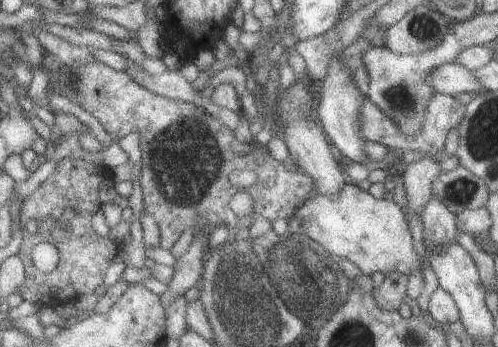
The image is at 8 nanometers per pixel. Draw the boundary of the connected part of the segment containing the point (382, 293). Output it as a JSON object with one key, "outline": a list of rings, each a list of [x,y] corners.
{"outline":[[[398,270],[386,276],[382,285],[375,290],[375,298],[384,311],[399,311],[409,297],[409,276]]]}

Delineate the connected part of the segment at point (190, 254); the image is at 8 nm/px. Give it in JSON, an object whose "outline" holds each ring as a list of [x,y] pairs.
{"outline":[[[198,230],[197,233],[195,233],[195,238],[187,253],[177,259],[177,263],[174,266],[177,271],[175,278],[169,283],[168,290],[161,295],[163,306],[166,310],[170,309],[182,296],[185,296],[188,290],[192,290],[194,287],[201,287],[205,265],[210,253],[213,251],[213,248],[211,247],[211,235],[212,234],[209,234],[208,231]]]}

